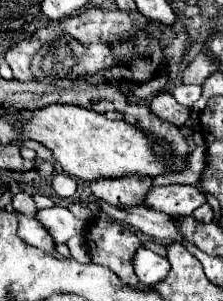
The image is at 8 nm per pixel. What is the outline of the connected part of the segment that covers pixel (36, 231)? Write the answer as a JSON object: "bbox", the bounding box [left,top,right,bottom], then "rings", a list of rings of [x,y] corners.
{"bbox":[19,214,55,250],"rings":[[[19,214],[19,236],[27,244],[37,246],[41,250],[53,250],[55,248],[53,238],[49,236],[49,232],[35,218],[29,218],[25,214]]]}

